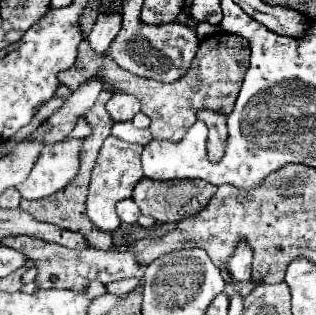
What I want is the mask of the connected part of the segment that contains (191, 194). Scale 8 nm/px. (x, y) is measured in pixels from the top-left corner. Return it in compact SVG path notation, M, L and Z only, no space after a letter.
M143 178L133 192L135 204L141 208L143 214L153 216L157 222L181 222L183 218L195 216L199 210L207 206L213 198L217 188L203 180L183 180L183 182L151 182Z

